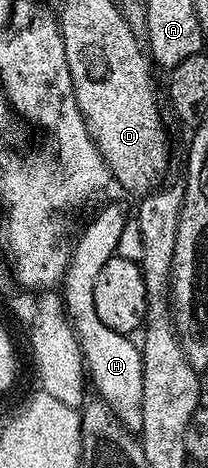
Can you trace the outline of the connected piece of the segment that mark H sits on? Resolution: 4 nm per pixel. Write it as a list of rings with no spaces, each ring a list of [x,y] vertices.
[[[108,204],[81,230],[80,237],[74,240],[70,248],[62,281],[62,297],[64,310],[80,344],[91,387],[100,391],[97,392],[99,399],[105,400],[117,418],[136,434],[142,426],[144,353],[137,341],[136,344],[132,341],[131,335],[110,330],[110,326],[106,326],[106,322],[98,318],[98,309],[94,307],[94,285],[98,283],[98,274],[102,274],[102,266],[106,266],[106,262],[117,255],[119,238],[129,220],[129,209],[127,212],[120,204]]]

